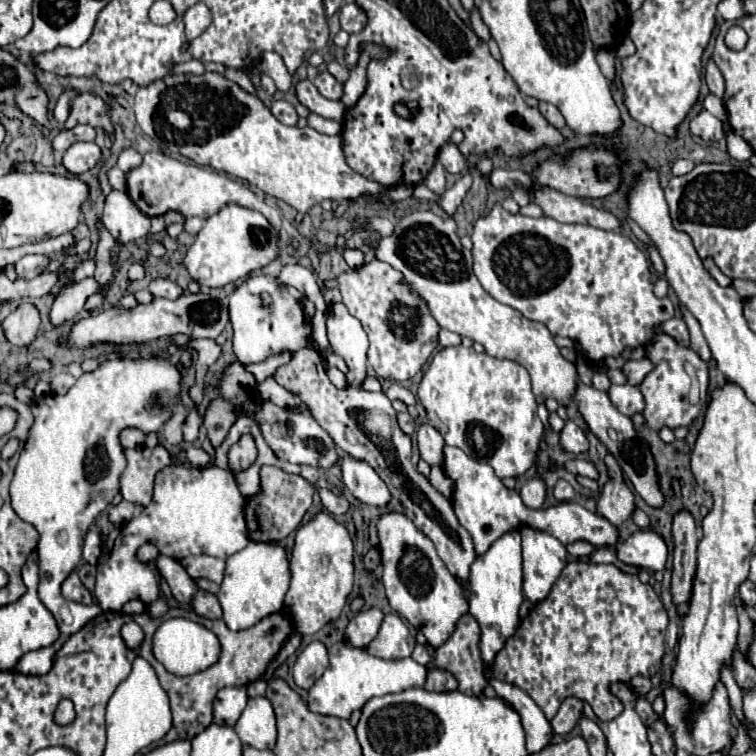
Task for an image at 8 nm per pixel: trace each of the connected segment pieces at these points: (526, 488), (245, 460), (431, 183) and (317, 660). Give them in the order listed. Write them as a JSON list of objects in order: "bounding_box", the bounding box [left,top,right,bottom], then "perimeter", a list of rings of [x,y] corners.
[{"bounding_box":[520,478,546,510],"perimeter":[[[538,478],[528,480],[528,482],[522,486],[520,496],[522,496],[522,502],[524,502],[528,508],[538,510],[538,508],[544,504],[544,498],[546,498],[546,486],[544,486],[544,482],[538,480]]]},{"bounding_box":[228,436,256,474],"perimeter":[[[242,436],[228,452],[228,468],[232,474],[250,468],[254,460],[256,460],[256,444],[252,436]]]},{"bounding_box":[424,162,446,194],"perimeter":[[[436,162],[434,164],[434,168],[430,170],[430,174],[426,176],[426,180],[424,180],[424,184],[434,192],[434,194],[444,194],[444,190],[446,190],[446,170],[444,170],[444,166],[440,164],[440,162]]]},{"bounding_box":[292,642,328,690],"perimeter":[[[310,642],[300,654],[294,664],[292,676],[298,688],[310,690],[312,684],[324,674],[328,668],[328,652],[322,642]]]}]

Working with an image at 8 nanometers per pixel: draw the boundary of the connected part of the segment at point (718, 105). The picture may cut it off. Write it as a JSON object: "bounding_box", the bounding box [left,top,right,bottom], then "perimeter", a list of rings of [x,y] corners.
{"bounding_box":[704,92,726,120],"perimeter":[[[712,92],[704,98],[704,108],[708,110],[708,112],[712,112],[716,118],[720,118],[720,120],[724,120],[726,118],[726,108],[724,108],[724,102],[718,98],[718,96],[714,96]]]}

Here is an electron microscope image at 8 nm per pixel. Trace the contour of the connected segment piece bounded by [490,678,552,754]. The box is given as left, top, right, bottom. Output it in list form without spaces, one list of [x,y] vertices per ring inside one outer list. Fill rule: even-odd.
[[[492,678],[490,684],[494,686],[494,690],[498,692],[498,696],[502,700],[508,700],[508,704],[512,704],[512,708],[516,708],[516,712],[520,712],[524,732],[526,732],[526,750],[532,754],[532,752],[540,752],[540,748],[548,746],[552,740],[552,728],[550,728],[550,722],[546,720],[544,712],[536,706],[536,702],[512,684],[500,682],[496,678]]]

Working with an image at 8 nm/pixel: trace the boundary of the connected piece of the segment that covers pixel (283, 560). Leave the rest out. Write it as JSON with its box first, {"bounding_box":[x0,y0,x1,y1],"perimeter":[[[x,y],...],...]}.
{"bounding_box":[218,542,290,630],"perimeter":[[[250,542],[244,550],[226,560],[224,580],[220,584],[218,600],[222,606],[222,620],[230,630],[244,630],[260,622],[264,616],[280,612],[288,592],[290,572],[288,554],[280,542]]]}

